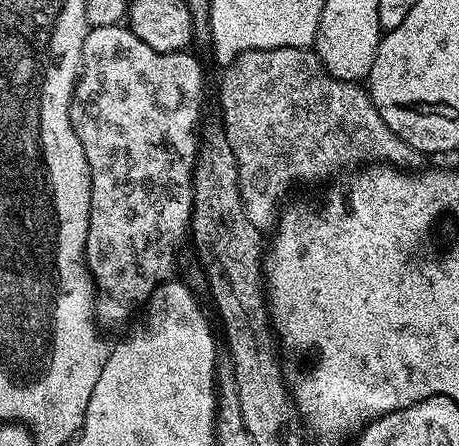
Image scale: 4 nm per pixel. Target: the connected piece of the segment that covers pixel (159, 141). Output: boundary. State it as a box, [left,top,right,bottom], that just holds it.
[70,23,204,320]

